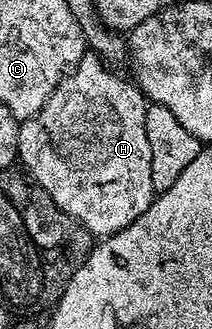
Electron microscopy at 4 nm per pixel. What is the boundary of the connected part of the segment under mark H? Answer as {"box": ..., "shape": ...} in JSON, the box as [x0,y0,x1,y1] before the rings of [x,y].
{"box":[18,52,155,236],"shape":[[[87,52],[59,82],[44,108],[18,127],[18,159],[28,168],[38,186],[44,188],[46,195],[91,236],[109,236],[128,228],[132,220],[148,212],[155,200],[152,148],[148,148],[148,132],[144,132],[147,105],[146,95],[133,81],[125,82],[97,54]]]}

